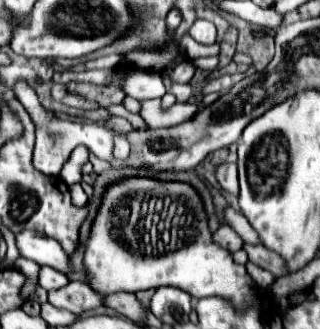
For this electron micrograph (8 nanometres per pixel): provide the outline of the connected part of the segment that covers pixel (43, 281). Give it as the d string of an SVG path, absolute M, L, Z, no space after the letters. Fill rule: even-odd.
M42 267L40 269L40 285L46 291L58 291L68 285L68 277L60 271L54 271L52 267Z

